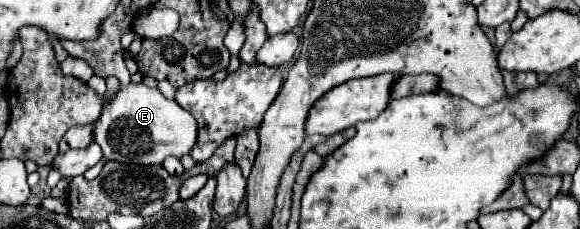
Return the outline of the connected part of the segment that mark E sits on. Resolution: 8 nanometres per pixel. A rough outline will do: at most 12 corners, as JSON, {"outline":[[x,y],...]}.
{"outline":[[144,83],[120,85],[94,125],[104,159],[162,165],[196,121]]}

